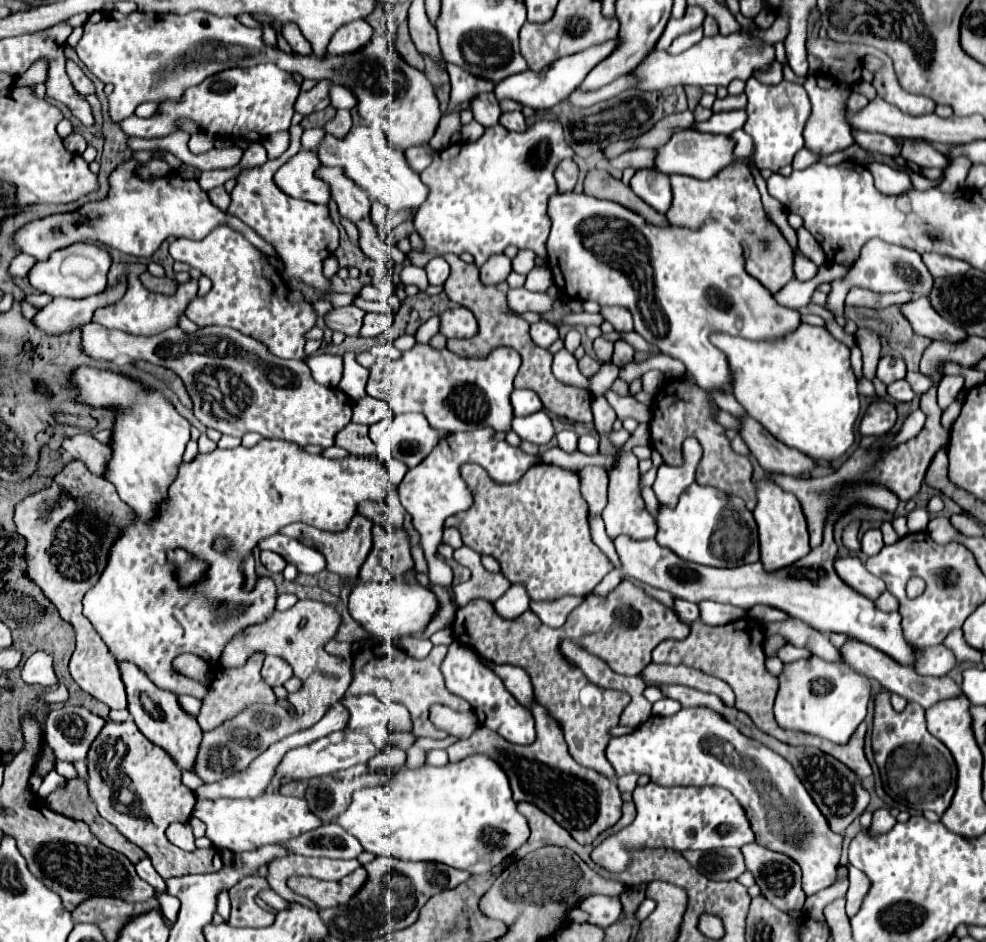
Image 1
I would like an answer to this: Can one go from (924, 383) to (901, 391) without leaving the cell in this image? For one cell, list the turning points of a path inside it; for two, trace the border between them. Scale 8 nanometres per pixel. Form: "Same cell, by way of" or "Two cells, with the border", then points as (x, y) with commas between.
Two cells, with the border (905, 379), (907, 382), (909, 382), (911, 388), (913, 389), (913, 392), (917, 395), (917, 397)

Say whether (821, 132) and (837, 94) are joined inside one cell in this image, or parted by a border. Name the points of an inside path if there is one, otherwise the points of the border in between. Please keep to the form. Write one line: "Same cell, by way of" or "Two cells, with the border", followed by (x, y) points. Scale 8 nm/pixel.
Same cell, by way of (827, 115)

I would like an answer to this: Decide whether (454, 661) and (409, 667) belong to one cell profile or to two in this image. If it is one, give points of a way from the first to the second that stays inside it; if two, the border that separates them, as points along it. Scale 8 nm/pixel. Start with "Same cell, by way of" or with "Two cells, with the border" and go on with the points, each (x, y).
Two cells, with the border (448, 647), (447, 655), (440, 665), (445, 686), (453, 694), (461, 696), (463, 700), (469, 702), (471, 709)

